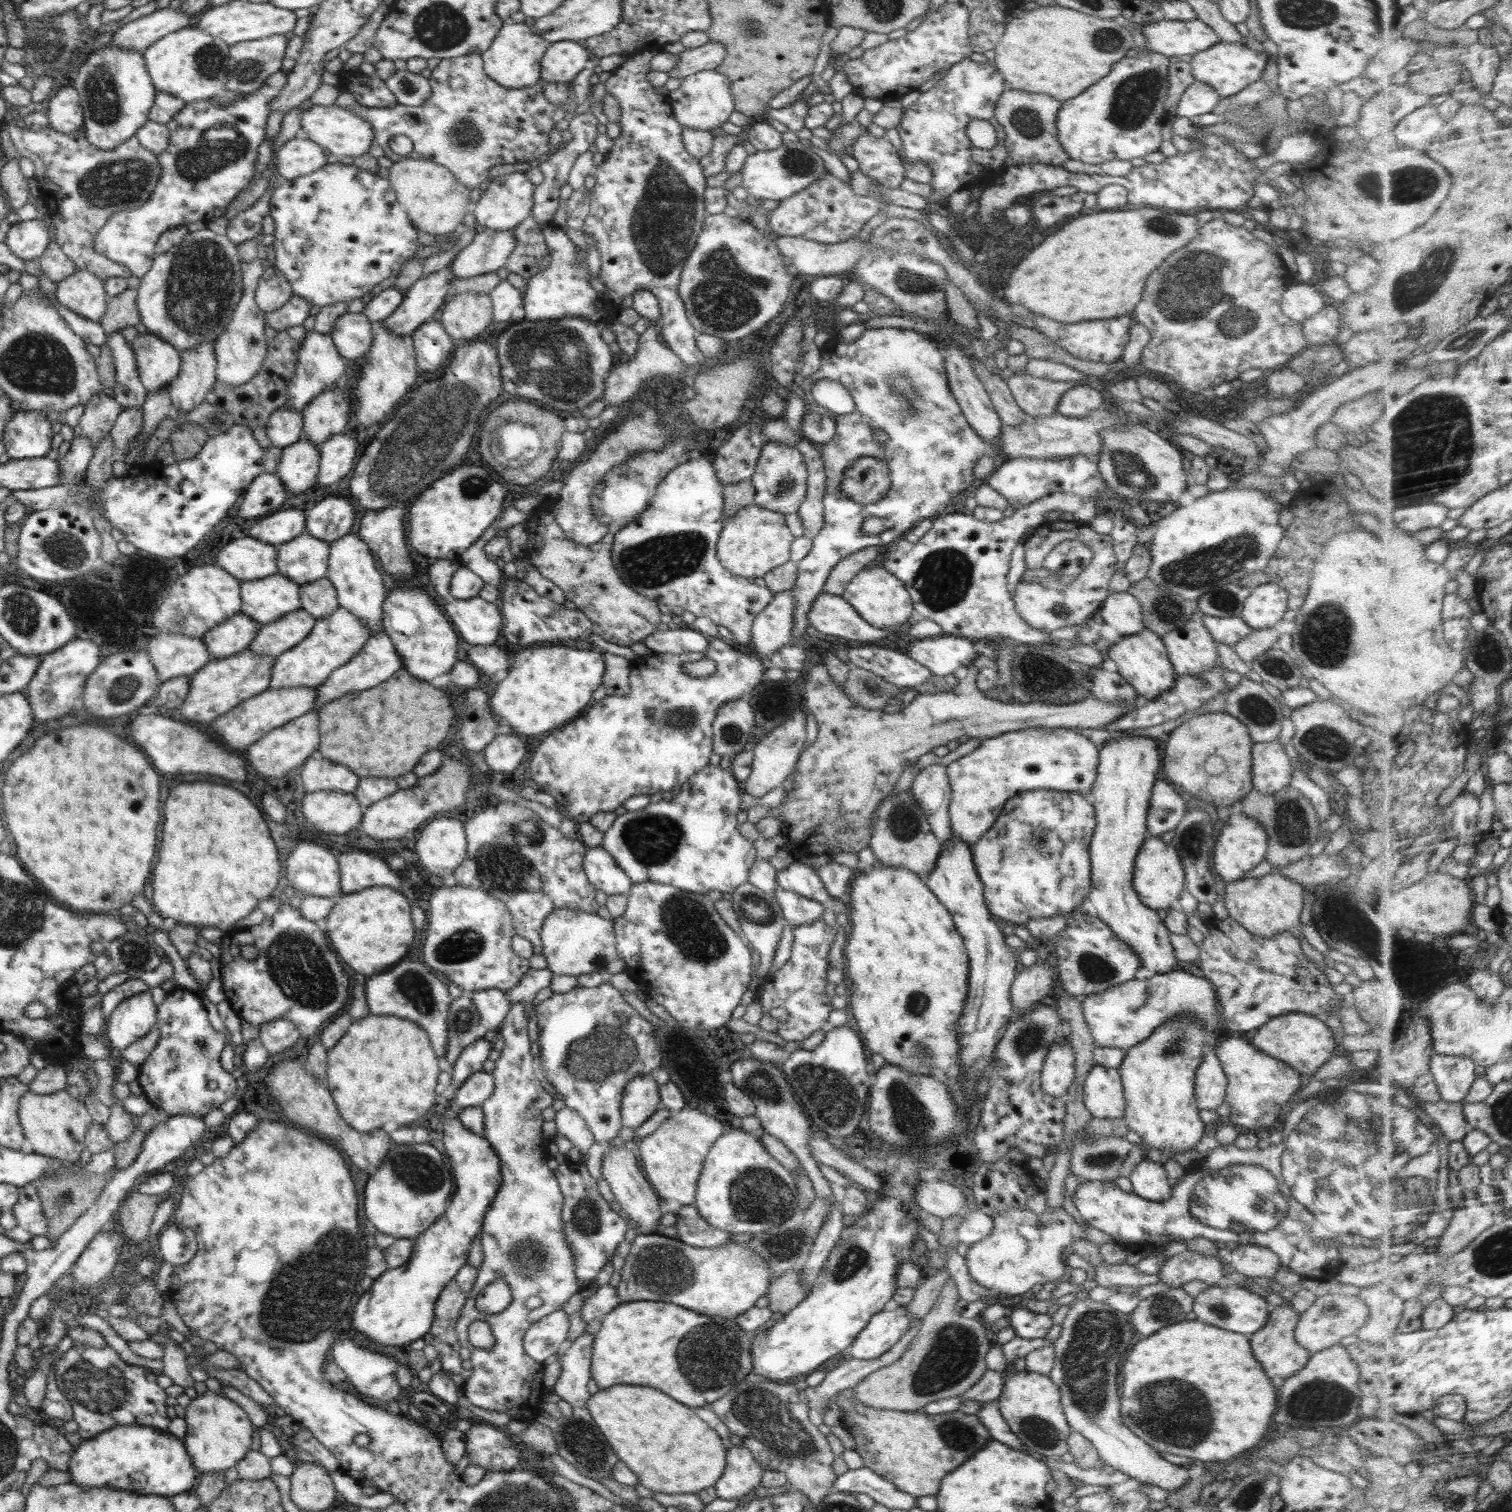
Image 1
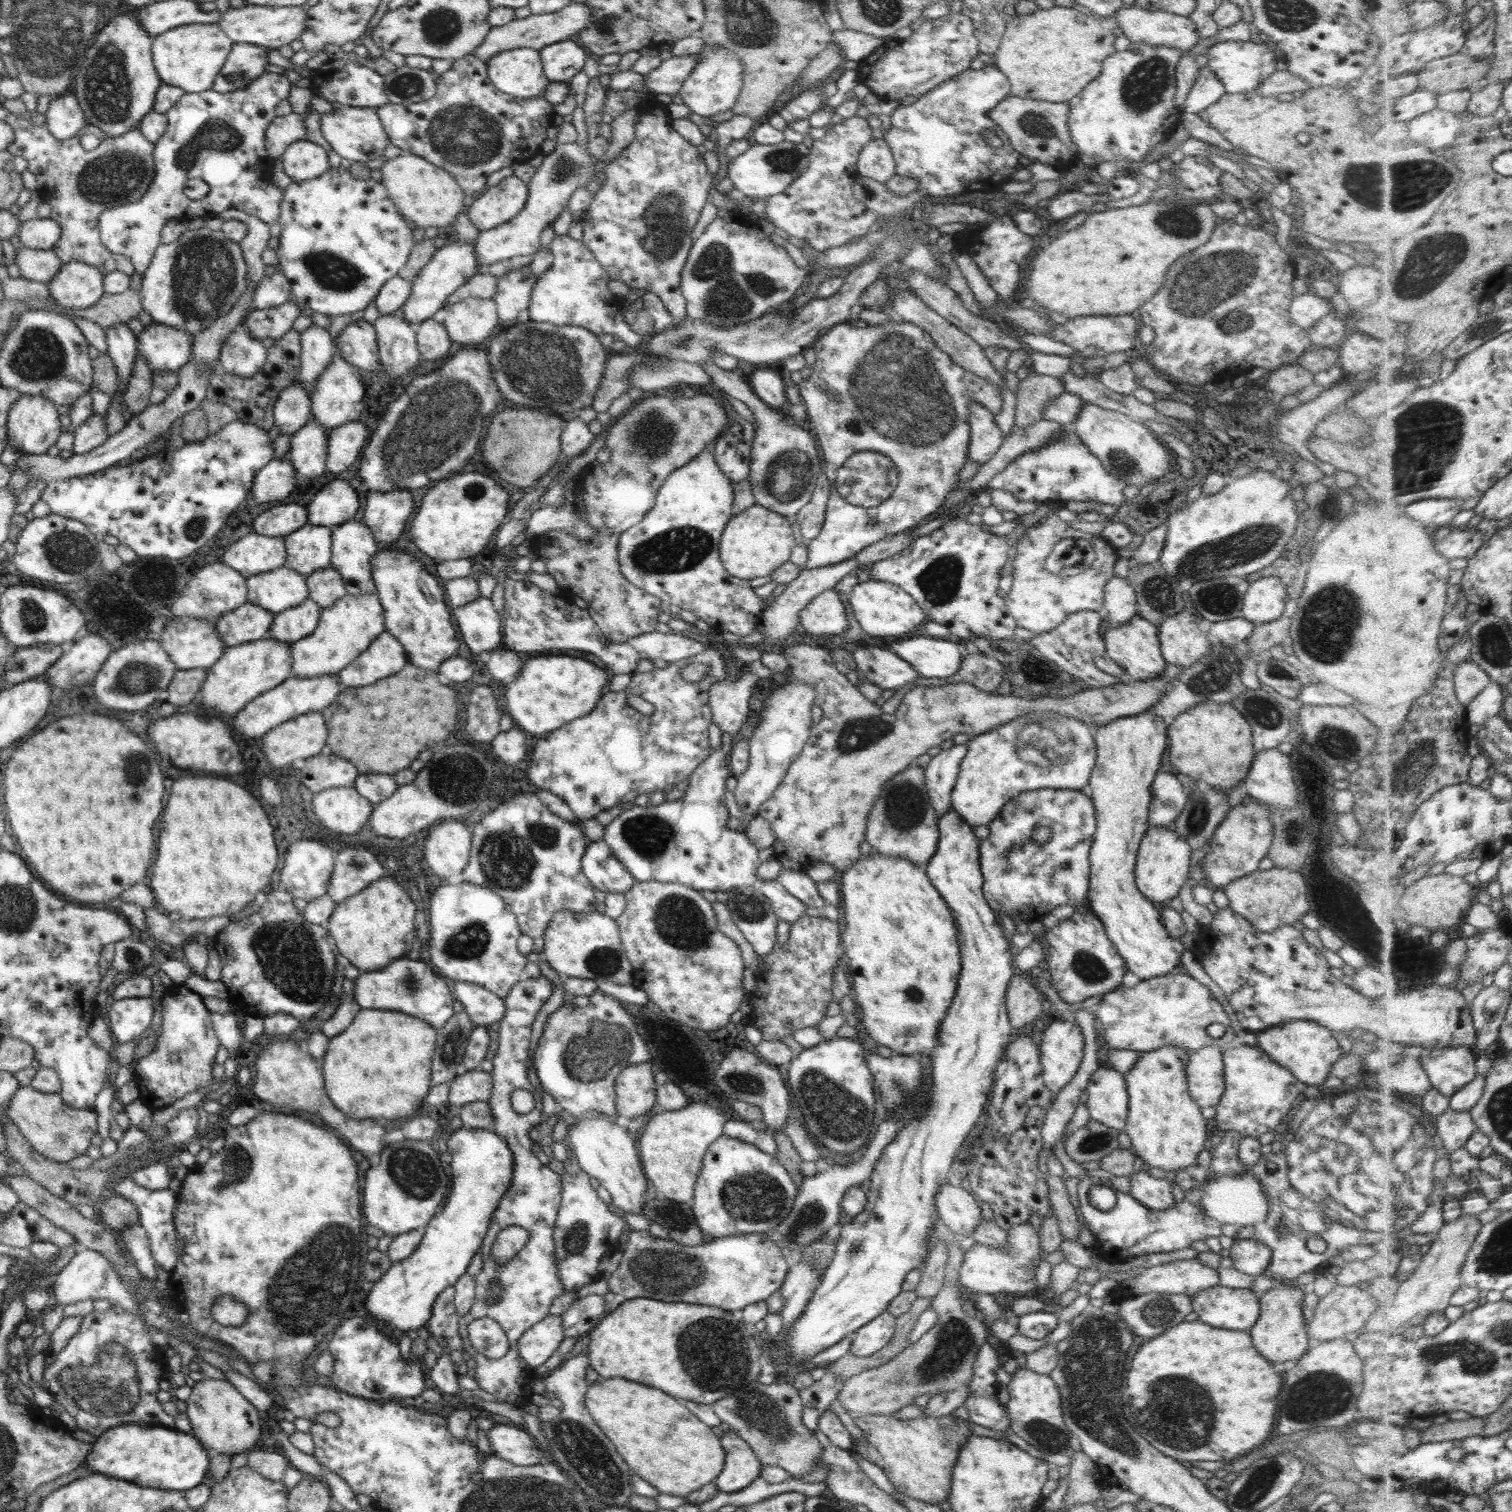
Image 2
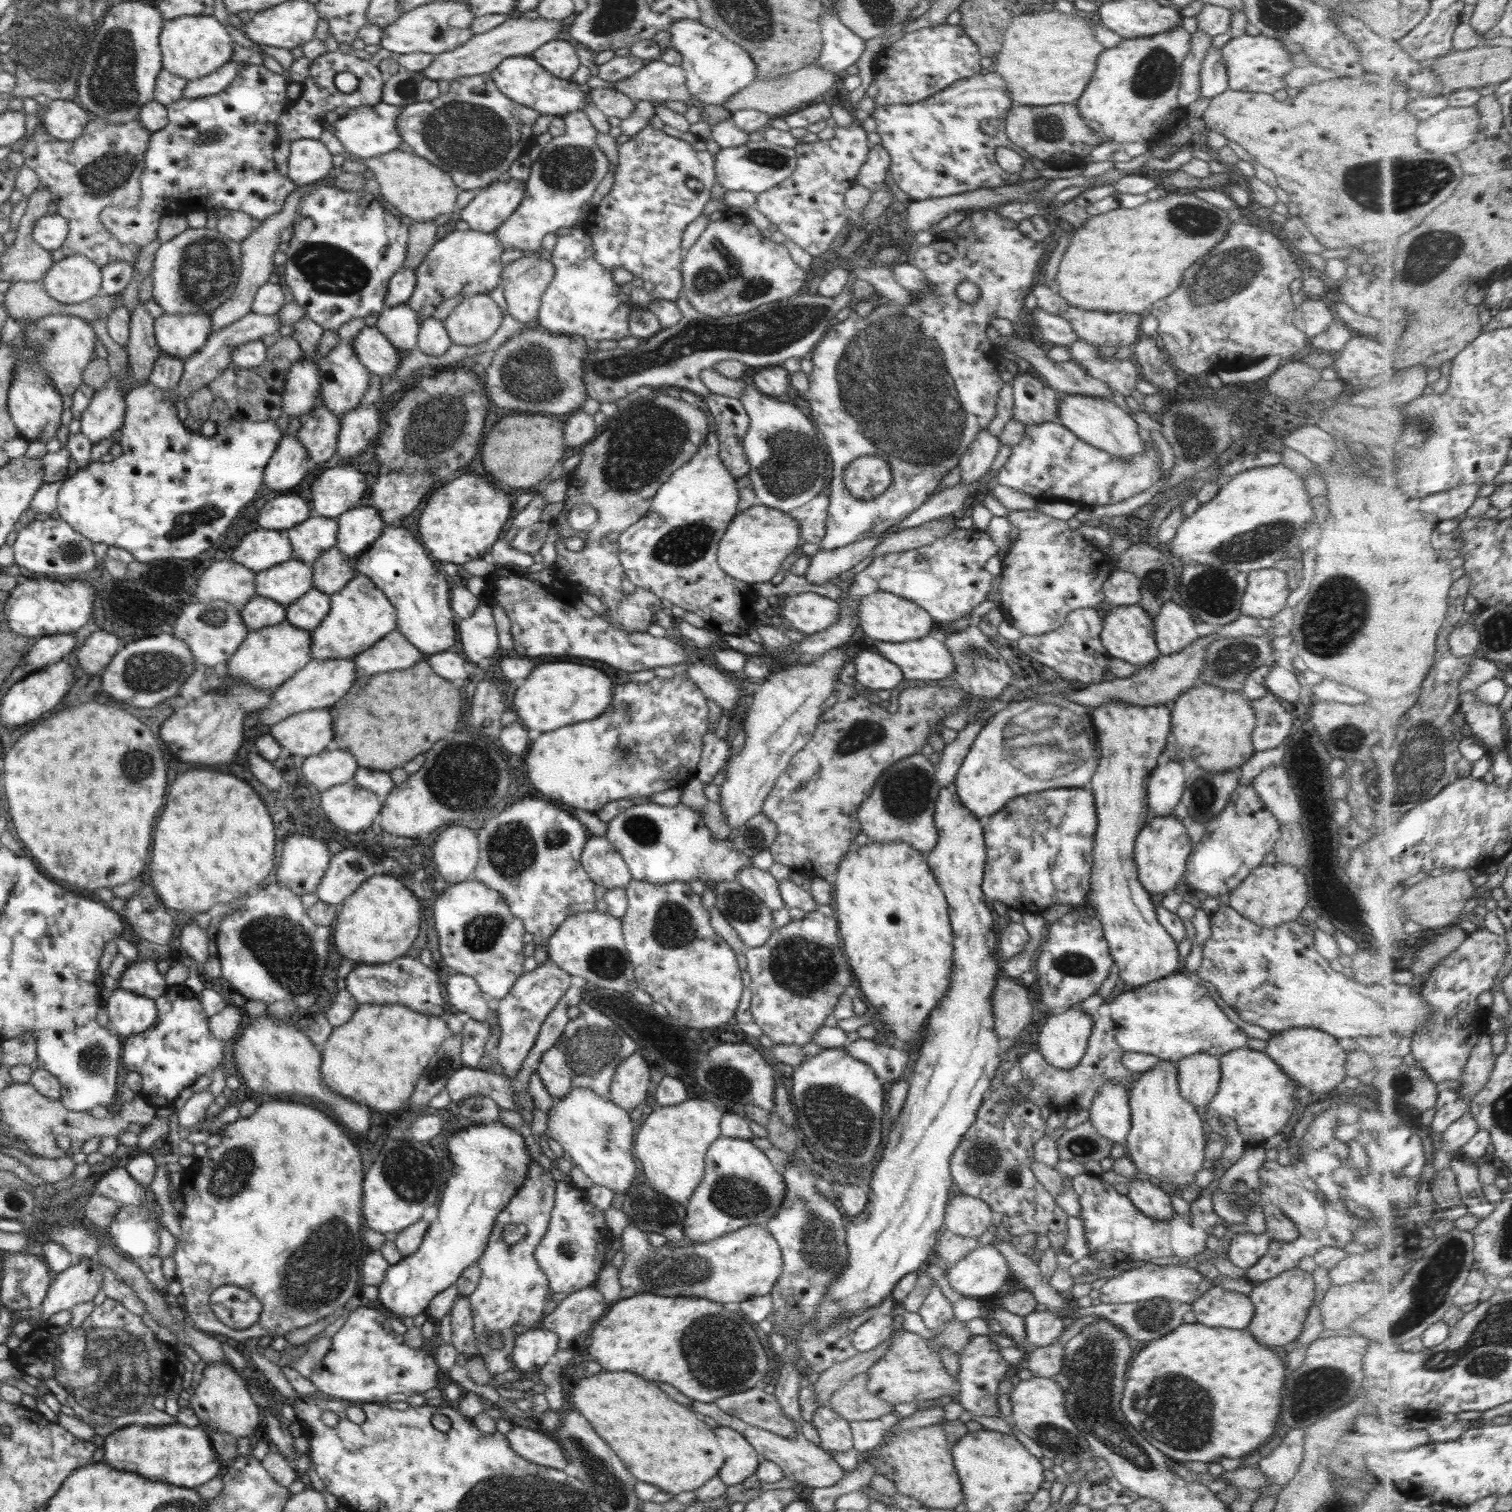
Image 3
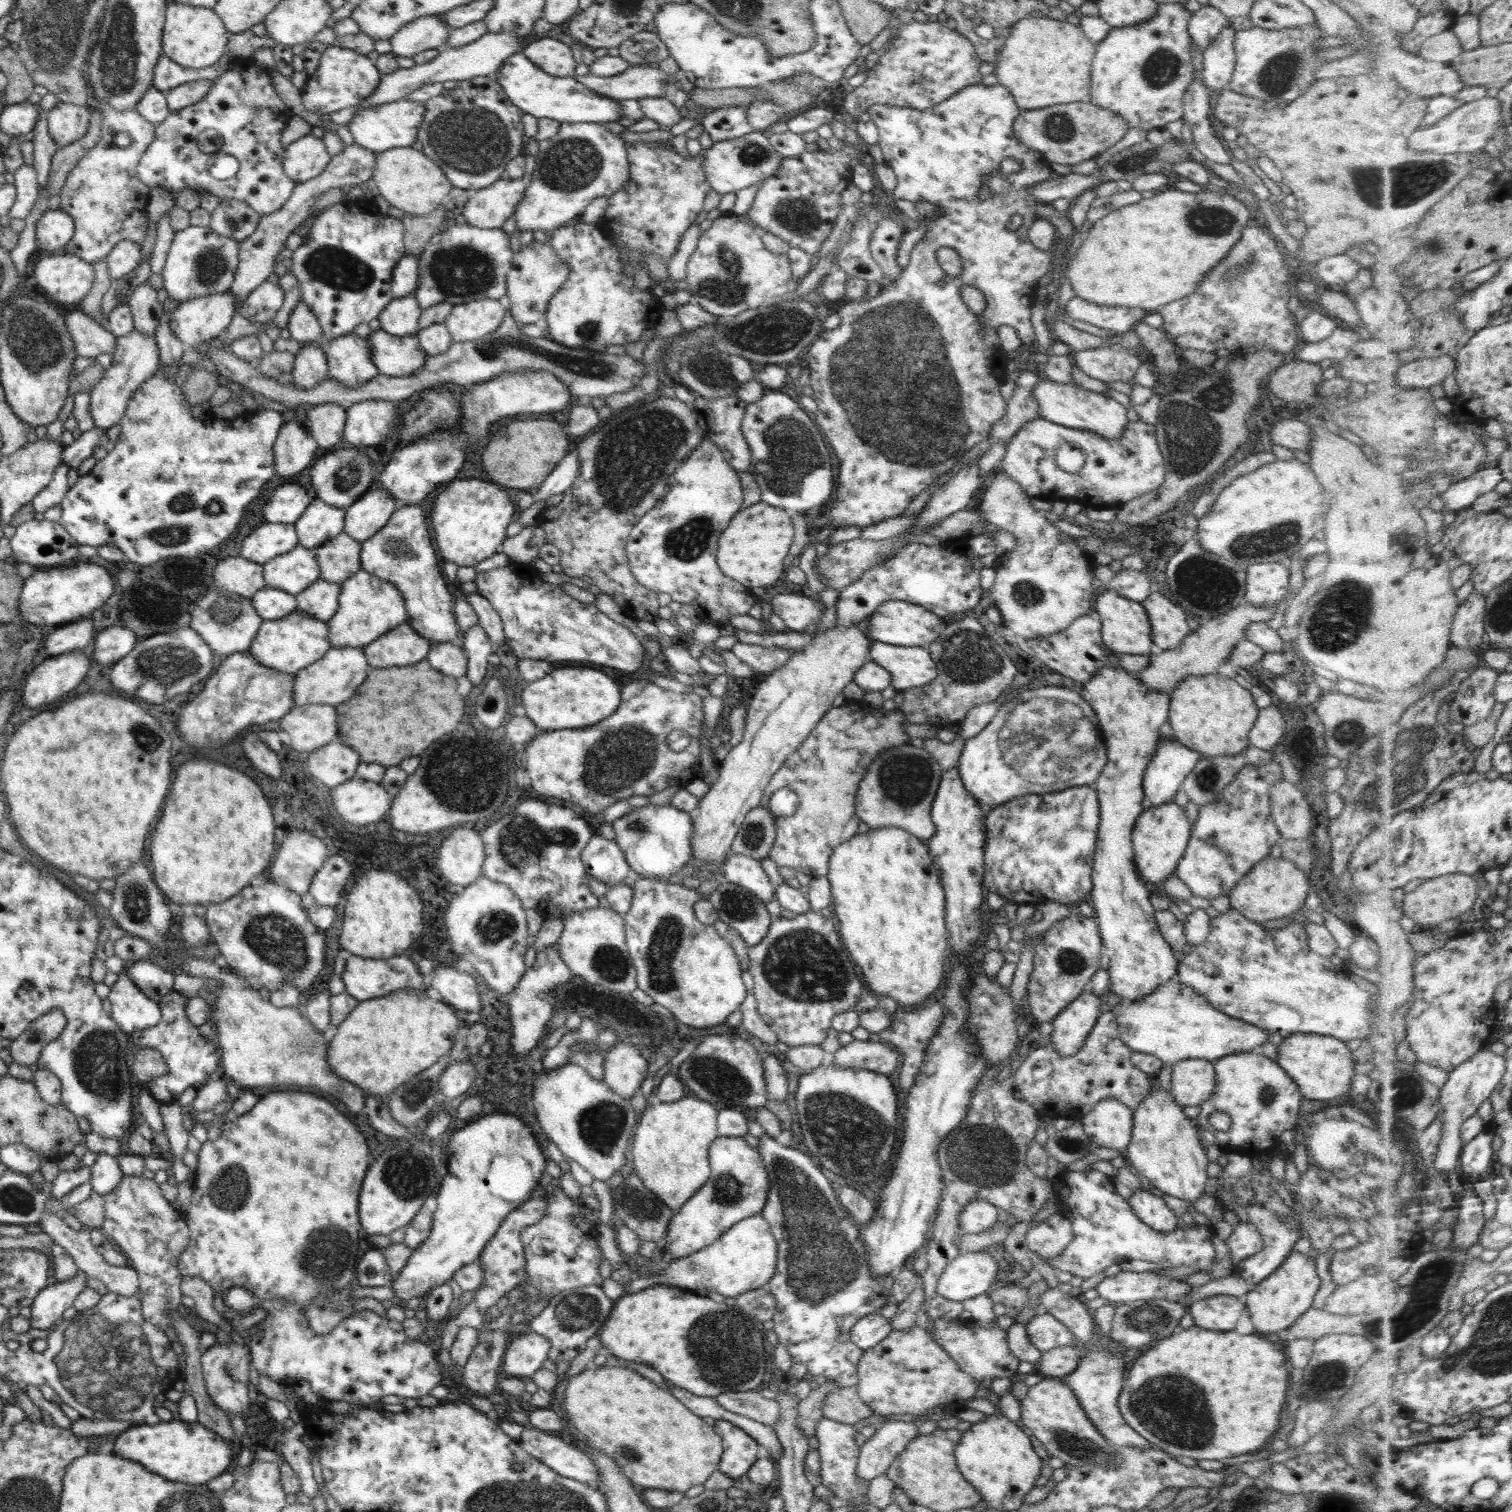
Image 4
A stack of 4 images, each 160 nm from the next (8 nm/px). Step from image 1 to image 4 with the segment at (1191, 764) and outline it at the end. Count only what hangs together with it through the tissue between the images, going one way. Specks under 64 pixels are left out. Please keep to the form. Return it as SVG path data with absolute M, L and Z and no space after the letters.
M1218 674L1184 677L1169 695L1169 725L1177 740L1204 757L1243 754L1249 746L1248 733L1259 709L1251 692L1230 675Z

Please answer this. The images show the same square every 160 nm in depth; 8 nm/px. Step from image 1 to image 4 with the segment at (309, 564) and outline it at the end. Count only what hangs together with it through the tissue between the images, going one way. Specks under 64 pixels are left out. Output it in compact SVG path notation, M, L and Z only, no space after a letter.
M314 498L294 523L298 546L316 550L345 527L345 509L339 509Z

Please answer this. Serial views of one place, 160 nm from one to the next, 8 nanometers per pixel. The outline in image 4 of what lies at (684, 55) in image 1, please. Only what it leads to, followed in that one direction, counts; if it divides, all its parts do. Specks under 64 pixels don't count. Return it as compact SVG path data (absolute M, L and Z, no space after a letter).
M653 64L646 66L634 65L628 68L628 70L624 70L622 74L616 74L616 76L604 77L586 74L586 76L575 76L575 79L590 90L615 100L640 100L644 97L665 98L680 109L682 106L685 106L686 100L689 99L689 96L682 89L679 80L676 79L674 74L664 73L657 65Z

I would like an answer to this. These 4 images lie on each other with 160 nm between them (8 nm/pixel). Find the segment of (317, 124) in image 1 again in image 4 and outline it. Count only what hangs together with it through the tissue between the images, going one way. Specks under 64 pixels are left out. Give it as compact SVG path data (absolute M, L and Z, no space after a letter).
M400 99L368 108L357 108L354 117L347 126L357 145L376 154L396 147L410 147L411 144L414 144L424 113L423 103Z

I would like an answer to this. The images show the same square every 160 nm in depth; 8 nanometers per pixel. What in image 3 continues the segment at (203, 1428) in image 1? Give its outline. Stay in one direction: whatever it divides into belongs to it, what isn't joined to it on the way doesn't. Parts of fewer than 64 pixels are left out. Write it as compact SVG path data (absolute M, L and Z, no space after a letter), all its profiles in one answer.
M216 1362L204 1368L204 1376L198 1386L194 1386L194 1394L190 1398L190 1408L194 1410L199 1418L199 1425L206 1424L207 1432L222 1432L222 1434L230 1434L240 1438L252 1438L256 1434L258 1424L260 1423L259 1408L252 1400L252 1396L248 1394L248 1388L244 1384L244 1380L236 1374L236 1370L226 1364L226 1362Z

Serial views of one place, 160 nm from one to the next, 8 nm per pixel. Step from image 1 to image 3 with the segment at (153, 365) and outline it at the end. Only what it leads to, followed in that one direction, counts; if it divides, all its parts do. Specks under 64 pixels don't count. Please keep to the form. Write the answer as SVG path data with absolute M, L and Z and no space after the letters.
M209 313L163 314L154 321L157 345L171 357L186 360L198 352L211 333Z

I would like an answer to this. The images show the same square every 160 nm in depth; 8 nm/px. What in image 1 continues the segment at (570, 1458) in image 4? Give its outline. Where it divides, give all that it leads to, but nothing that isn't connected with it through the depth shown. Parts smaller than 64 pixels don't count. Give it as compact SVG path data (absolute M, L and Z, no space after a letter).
M474 1424L464 1434L464 1442L470 1463L482 1466L484 1470L494 1470L490 1460L496 1455L502 1460L502 1472L511 1471L518 1467L521 1459L521 1450L515 1437L510 1436L503 1429L497 1429L492 1426L481 1426Z

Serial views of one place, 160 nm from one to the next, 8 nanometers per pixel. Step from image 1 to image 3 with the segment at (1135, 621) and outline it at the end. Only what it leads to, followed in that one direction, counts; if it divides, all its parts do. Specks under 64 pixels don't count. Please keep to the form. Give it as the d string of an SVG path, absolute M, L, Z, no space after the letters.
M1118 568L1108 575L1102 590L1106 602L1114 606L1138 605L1141 601L1139 582L1135 574Z

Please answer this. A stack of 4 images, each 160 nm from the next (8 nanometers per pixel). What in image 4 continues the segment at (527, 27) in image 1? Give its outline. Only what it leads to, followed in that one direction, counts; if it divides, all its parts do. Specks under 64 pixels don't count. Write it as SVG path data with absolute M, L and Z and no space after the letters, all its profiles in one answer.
M521 53L512 54L500 66L496 79L514 106L536 118L551 118L561 123L593 122L601 125L621 119L621 108L615 99L590 90L575 77L546 74Z

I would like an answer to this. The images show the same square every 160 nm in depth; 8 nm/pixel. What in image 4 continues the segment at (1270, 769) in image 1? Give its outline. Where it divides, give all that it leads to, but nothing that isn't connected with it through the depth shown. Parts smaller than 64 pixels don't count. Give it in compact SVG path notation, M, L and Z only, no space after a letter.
M1281 778L1271 784L1271 815L1282 839L1304 838L1312 833L1313 816L1305 793Z

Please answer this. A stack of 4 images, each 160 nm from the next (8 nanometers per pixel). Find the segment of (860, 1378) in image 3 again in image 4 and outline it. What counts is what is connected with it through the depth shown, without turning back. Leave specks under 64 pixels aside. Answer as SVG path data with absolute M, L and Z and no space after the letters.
M856 1386L838 1387L830 1391L822 1406L823 1416L846 1425L855 1425L873 1414L872 1409L860 1399Z

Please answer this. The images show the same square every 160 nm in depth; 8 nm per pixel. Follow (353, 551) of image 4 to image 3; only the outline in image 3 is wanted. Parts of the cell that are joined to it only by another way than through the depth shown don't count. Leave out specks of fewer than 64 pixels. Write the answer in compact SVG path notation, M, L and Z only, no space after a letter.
M336 545L320 554L320 558L313 562L312 569L313 586L329 595L342 590L356 575L350 559L336 550Z

